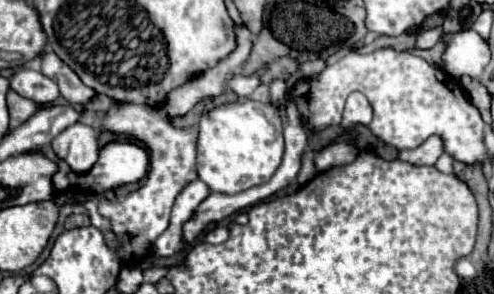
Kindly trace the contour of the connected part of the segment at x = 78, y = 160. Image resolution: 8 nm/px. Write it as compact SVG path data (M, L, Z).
M73 124L67 130L63 130L59 136L53 138L51 148L55 156L69 164L69 168L77 174L89 172L99 156L99 144L97 144L97 130L93 130L87 124Z

